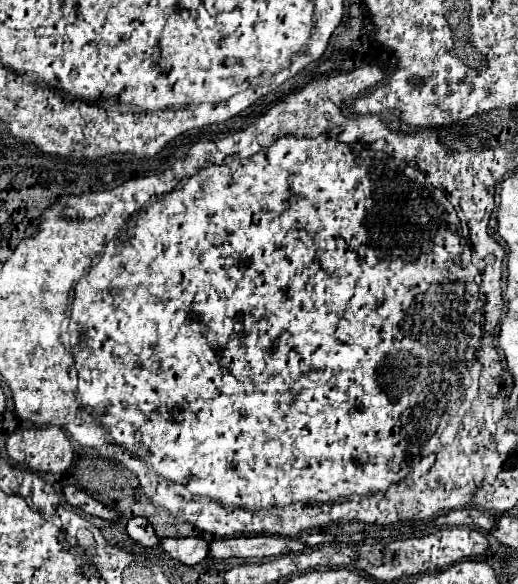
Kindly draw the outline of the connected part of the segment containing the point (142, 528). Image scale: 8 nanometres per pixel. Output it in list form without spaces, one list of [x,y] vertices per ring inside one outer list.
[[[136,516],[136,518],[130,518],[128,524],[126,524],[126,532],[132,540],[140,542],[142,546],[156,546],[158,544],[158,536],[154,534],[150,522],[142,516]]]

